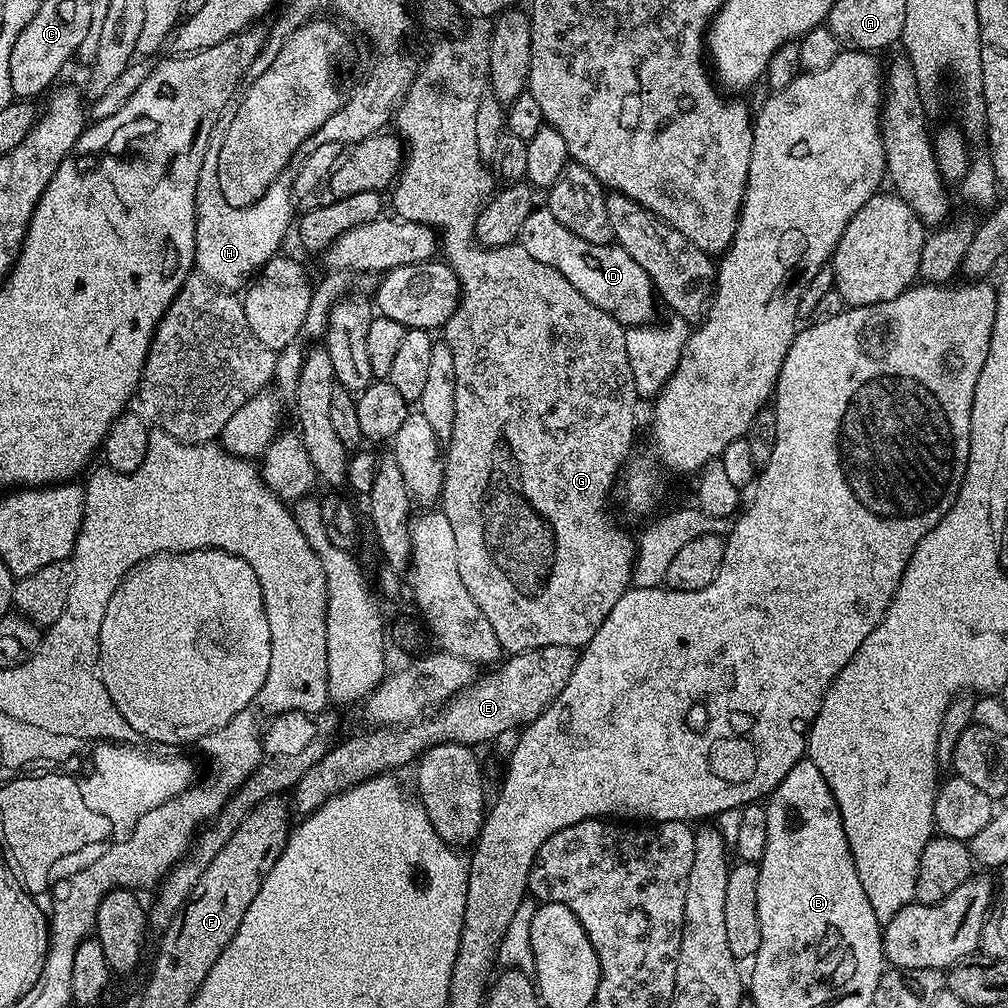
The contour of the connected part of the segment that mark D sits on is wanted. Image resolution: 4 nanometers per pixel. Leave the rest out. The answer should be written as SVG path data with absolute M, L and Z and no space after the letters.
M546 206L533 207L532 212L522 222L520 239L518 241L530 258L543 262L545 266L554 266L582 298L594 302L598 310L606 310L618 323L625 326L639 326L653 319L652 311L658 305L658 296L652 286L652 279L626 254L619 244L595 244L586 242L586 238L578 238Z

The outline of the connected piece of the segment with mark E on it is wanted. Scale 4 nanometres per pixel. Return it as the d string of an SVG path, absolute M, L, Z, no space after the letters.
M542 646L517 652L507 659L492 670L497 672L477 679L414 724L400 729L380 726L375 730L368 730L372 732L365 736L352 736L349 740L342 741L337 748L336 745L329 747L328 753L314 762L314 766L310 766L310 770L306 770L306 774L302 774L297 782L294 789L295 811L297 808L301 817L310 816L330 797L355 784L396 770L392 768L400 768L408 763L411 765L426 750L439 744L477 746L476 744L484 744L487 740L495 741L504 732L523 729L537 720L554 702L554 698L558 698L558 694L562 694L566 682L570 682L570 674L574 674L578 652L570 646Z

